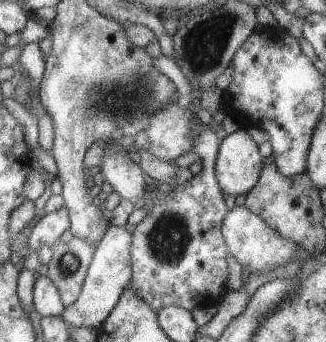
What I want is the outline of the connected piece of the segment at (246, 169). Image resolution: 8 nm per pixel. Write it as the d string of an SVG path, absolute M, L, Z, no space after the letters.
M243 125L221 141L215 163L215 177L221 191L235 198L254 188L263 167L259 145L246 129Z

